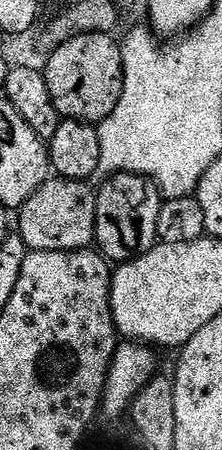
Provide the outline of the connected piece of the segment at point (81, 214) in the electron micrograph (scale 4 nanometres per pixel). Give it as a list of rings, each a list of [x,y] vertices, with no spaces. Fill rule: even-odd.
[[[50,179],[27,203],[21,206],[16,228],[25,240],[26,250],[86,248],[97,227],[97,195],[94,186],[85,181]]]

